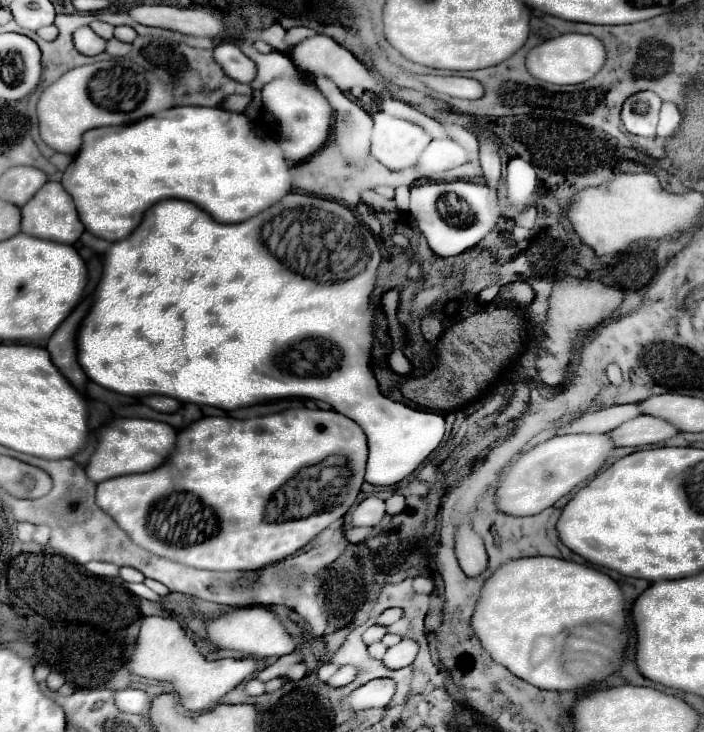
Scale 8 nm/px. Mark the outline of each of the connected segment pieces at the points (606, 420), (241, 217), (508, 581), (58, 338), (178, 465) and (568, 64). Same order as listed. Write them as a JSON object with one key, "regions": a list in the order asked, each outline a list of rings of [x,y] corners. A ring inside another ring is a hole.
{"regions":[[[[635,403],[631,405],[613,405],[605,407],[593,413],[583,413],[581,417],[573,419],[571,423],[557,429],[557,435],[569,435],[569,433],[607,433],[615,427],[619,427],[623,421],[629,421],[633,417],[641,415],[639,407]]],[[[173,107],[167,109],[163,113],[157,113],[155,117],[145,117],[143,121],[131,123],[131,125],[121,125],[121,127],[99,127],[99,129],[91,129],[87,133],[83,133],[83,145],[79,147],[79,153],[75,155],[73,163],[69,163],[69,167],[63,173],[61,185],[67,189],[67,193],[71,193],[73,201],[77,203],[79,209],[79,219],[83,219],[83,225],[89,233],[93,233],[95,237],[107,239],[107,241],[119,241],[123,237],[127,237],[143,219],[143,213],[155,205],[161,199],[187,199],[193,205],[199,205],[199,209],[203,209],[205,213],[211,213],[211,217],[215,217],[215,221],[219,223],[239,223],[245,221],[247,217],[253,217],[255,213],[261,213],[263,209],[275,205],[283,195],[287,195],[291,191],[291,173],[289,173],[289,161],[283,159],[281,149],[277,147],[277,143],[273,141],[263,141],[255,129],[253,123],[243,115],[243,113],[229,113],[221,107]]],[[[525,557],[503,563],[485,579],[471,615],[471,629],[491,659],[519,679],[541,689],[565,691],[583,685],[581,677],[567,675],[561,665],[563,641],[571,631],[587,623],[617,627],[625,621],[621,589],[605,573],[565,559]]],[[[85,299],[61,325],[59,329],[53,333],[53,337],[49,339],[47,351],[51,355],[51,361],[55,363],[55,367],[59,367],[59,371],[63,373],[63,377],[83,395],[87,395],[87,377],[83,373],[83,369],[77,363],[77,349],[75,349],[75,333],[79,327],[79,321],[83,319],[83,315],[87,313],[89,307],[89,299]]],[[[287,409],[281,413],[255,417],[255,419],[233,419],[233,417],[203,417],[193,421],[189,427],[177,433],[177,445],[171,457],[159,465],[159,469],[113,477],[97,485],[97,505],[115,519],[115,523],[129,535],[129,539],[151,551],[157,557],[165,557],[195,569],[211,571],[253,571],[275,561],[293,555],[297,549],[307,545],[327,525],[341,519],[345,511],[355,503],[361,489],[367,461],[367,439],[361,427],[337,411],[323,409]],[[331,455],[347,459],[351,469],[349,493],[341,505],[331,511],[309,515],[305,519],[293,519],[285,523],[263,521],[265,495],[273,495],[283,479],[291,479],[299,469],[317,465]]],[[[565,33],[553,39],[543,41],[541,45],[533,47],[525,57],[527,71],[541,81],[555,83],[555,85],[571,85],[583,83],[591,79],[605,63],[605,47],[593,35],[579,35],[579,33]]]]}

